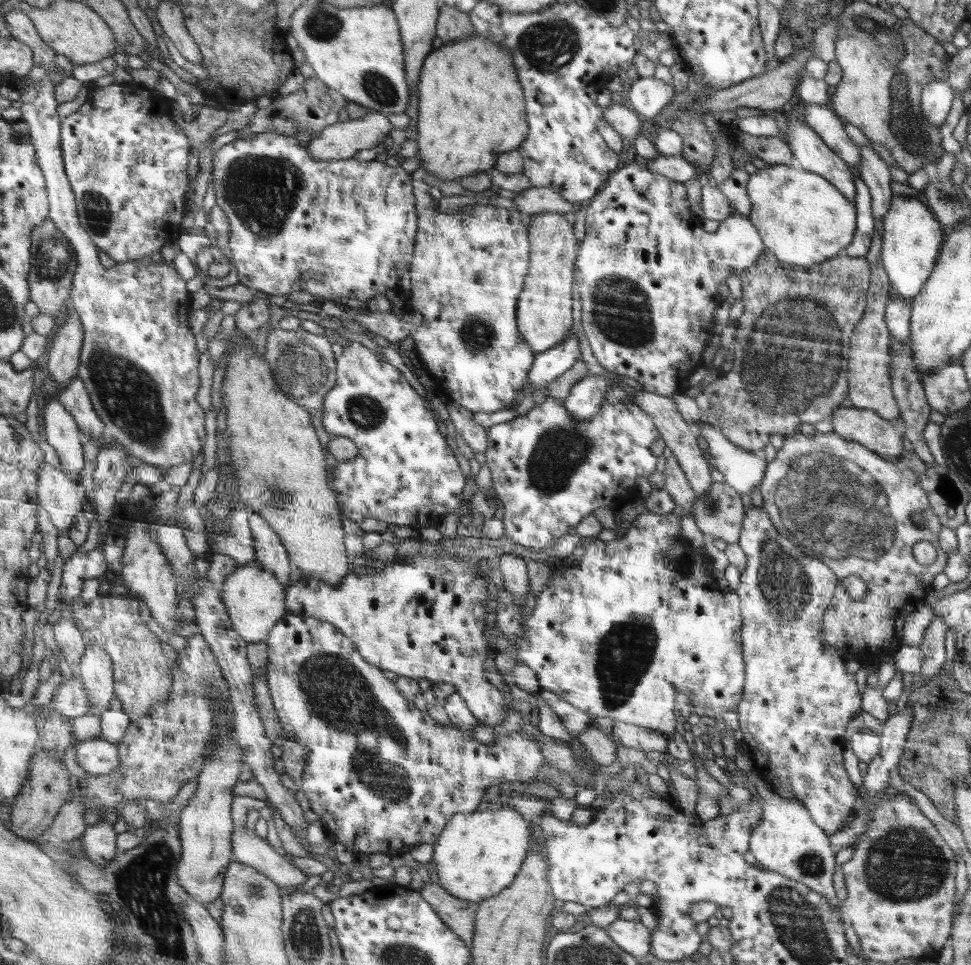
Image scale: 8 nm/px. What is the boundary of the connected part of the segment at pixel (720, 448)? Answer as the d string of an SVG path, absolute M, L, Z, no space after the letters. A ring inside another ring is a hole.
M706 420L696 424L695 431L708 442L707 454L710 455L712 467L724 476L725 482L738 493L748 494L760 487L768 462L757 453L744 450L732 444L720 428L714 428Z

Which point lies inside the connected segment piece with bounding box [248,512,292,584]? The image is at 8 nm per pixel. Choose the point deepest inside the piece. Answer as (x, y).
(270, 553)

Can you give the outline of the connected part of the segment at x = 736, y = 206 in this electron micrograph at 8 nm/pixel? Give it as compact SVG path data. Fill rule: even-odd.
M743 168L735 169L734 172L722 184L717 184L723 196L728 201L728 207L736 215L750 216L753 211L753 204L746 191L750 174Z

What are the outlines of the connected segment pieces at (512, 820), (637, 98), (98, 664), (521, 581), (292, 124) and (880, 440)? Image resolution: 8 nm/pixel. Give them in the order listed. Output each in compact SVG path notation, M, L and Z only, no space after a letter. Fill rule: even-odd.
M512 806L490 809L472 813L458 813L446 824L446 829L441 833L433 846L433 860L438 874L438 884L446 889L450 895L460 899L482 902L500 893L514 882L522 863L530 849L530 830L526 820L512 810Z
M635 77L628 100L642 119L653 120L671 102L674 87L653 77Z
M87 644L88 650L78 666L84 687L92 701L90 714L104 714L112 708L116 695L115 664L108 650L100 644Z
M504 554L498 559L504 577L504 587L509 590L512 601L517 606L525 606L529 590L529 577L527 576L527 564L524 558L516 554Z
M306 79L305 86L299 92L260 104L253 121L250 121L242 130L237 131L239 136L236 140L252 139L261 133L268 132L295 138L300 130L306 130L306 132L318 136L324 128L339 122L340 111L346 108L348 103L338 92L327 88L320 80Z
M841 405L834 410L830 421L834 433L850 441L858 441L886 460L896 460L904 452L902 432L894 430L873 410Z

